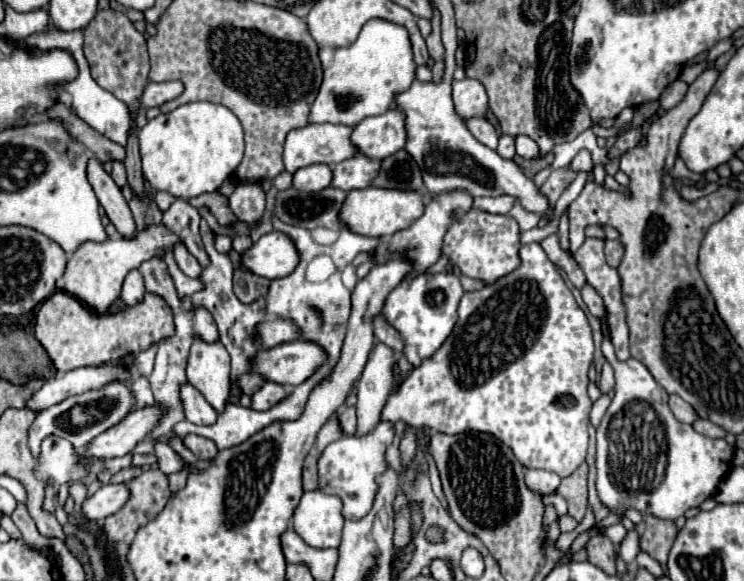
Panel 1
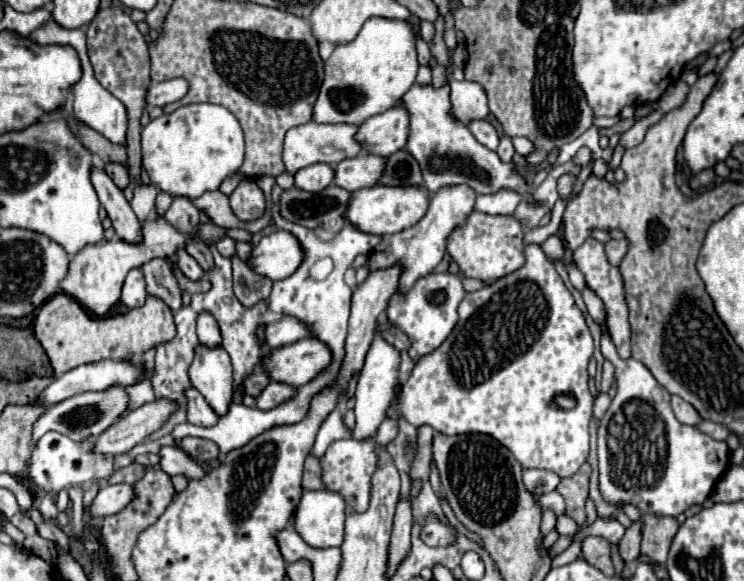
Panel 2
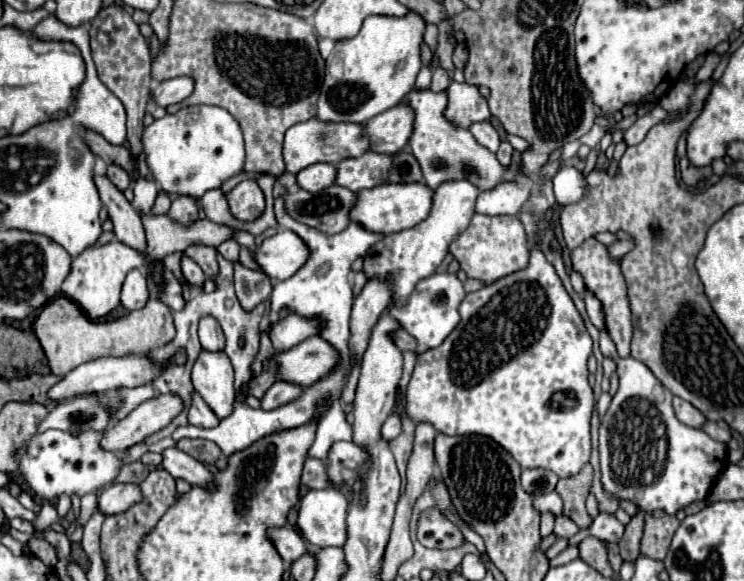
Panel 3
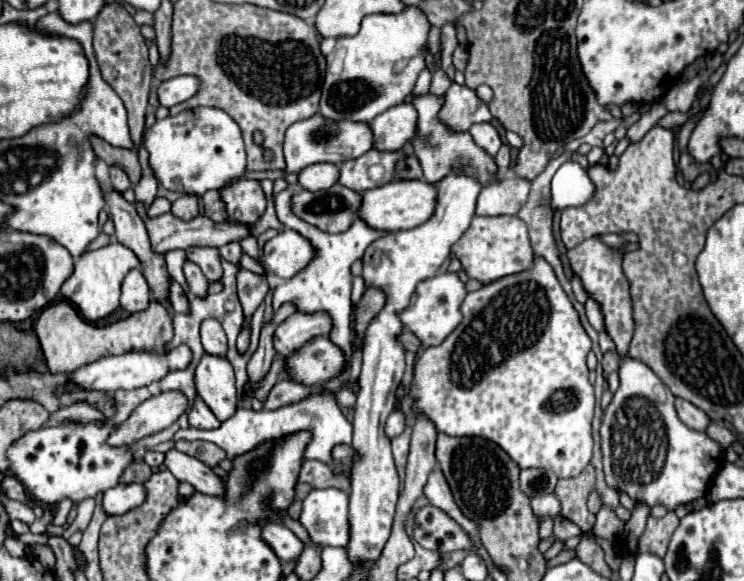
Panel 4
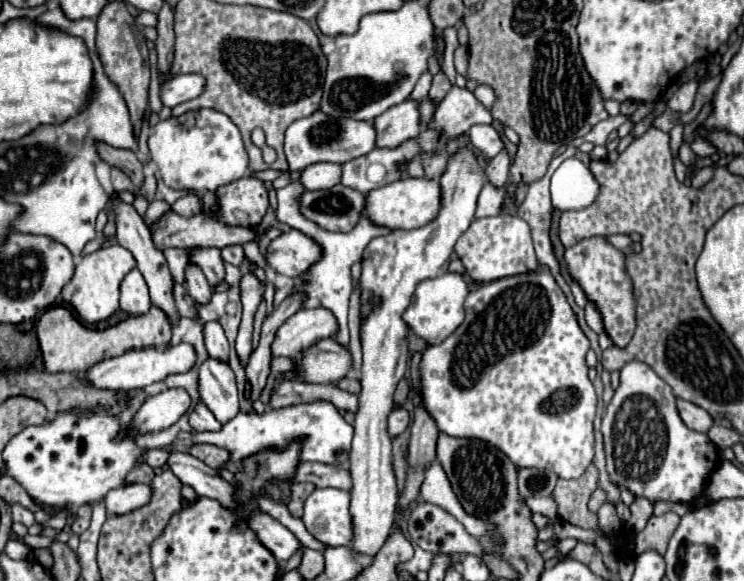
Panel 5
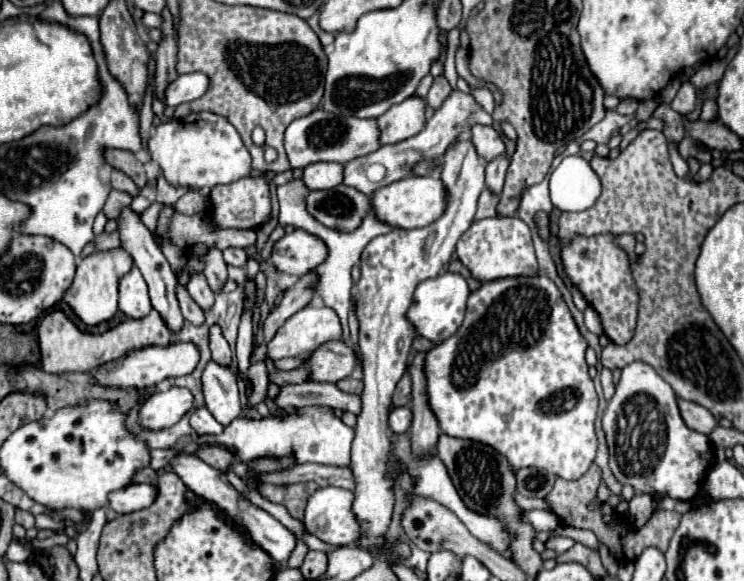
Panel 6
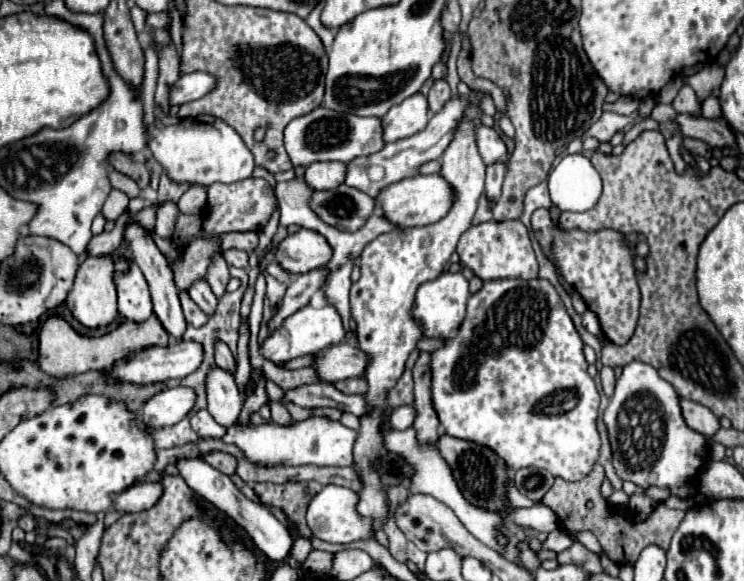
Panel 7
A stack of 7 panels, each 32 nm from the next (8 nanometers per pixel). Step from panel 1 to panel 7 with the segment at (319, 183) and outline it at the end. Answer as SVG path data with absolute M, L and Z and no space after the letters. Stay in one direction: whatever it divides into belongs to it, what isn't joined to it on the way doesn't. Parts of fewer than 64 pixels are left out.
M312 162L306 170L306 182L314 190L338 188L346 178L344 162Z

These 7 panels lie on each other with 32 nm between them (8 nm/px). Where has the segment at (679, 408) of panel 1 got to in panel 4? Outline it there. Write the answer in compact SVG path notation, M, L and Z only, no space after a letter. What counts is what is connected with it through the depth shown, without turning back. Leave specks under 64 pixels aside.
M676 398L676 412L678 412L680 420L688 428L692 428L692 430L704 432L708 428L708 424L710 424L710 418L706 416L706 412L700 410L700 408L696 408L692 402L686 402L686 400Z

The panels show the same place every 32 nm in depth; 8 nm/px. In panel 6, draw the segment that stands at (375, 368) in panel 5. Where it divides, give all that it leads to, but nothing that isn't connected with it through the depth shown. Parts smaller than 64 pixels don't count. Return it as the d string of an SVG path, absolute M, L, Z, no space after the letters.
M462 132L452 146L442 156L440 178L448 188L448 208L444 216L428 226L392 232L374 238L362 252L360 268L362 276L352 286L352 300L356 318L360 324L358 346L364 358L364 392L362 392L362 412L358 414L356 438L352 442L352 472L356 478L354 490L354 512L362 524L362 538L358 544L362 548L380 546L392 518L392 480L386 474L386 462L390 456L390 396L406 372L406 360L412 350L412 342L418 336L414 324L406 318L406 312L414 300L414 290L420 282L436 278L440 270L450 262L458 238L470 228L476 214L476 202L484 190L484 160L480 160L470 132Z

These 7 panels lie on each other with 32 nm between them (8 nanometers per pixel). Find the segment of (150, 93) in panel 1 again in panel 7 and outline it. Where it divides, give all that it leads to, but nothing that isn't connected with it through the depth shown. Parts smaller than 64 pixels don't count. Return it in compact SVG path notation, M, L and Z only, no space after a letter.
M192 72L180 76L180 80L172 86L170 100L172 104L186 104L198 100L216 88L216 76L208 72Z

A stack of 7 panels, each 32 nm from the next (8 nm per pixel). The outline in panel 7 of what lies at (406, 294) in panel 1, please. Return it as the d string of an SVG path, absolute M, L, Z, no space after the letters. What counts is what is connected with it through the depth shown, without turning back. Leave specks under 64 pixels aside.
M444 272L432 282L426 282L416 292L416 304L414 304L414 318L424 324L424 336L428 338L442 338L448 340L456 334L460 328L464 314L466 314L466 302L470 298L468 292L468 280L462 276L462 272Z

